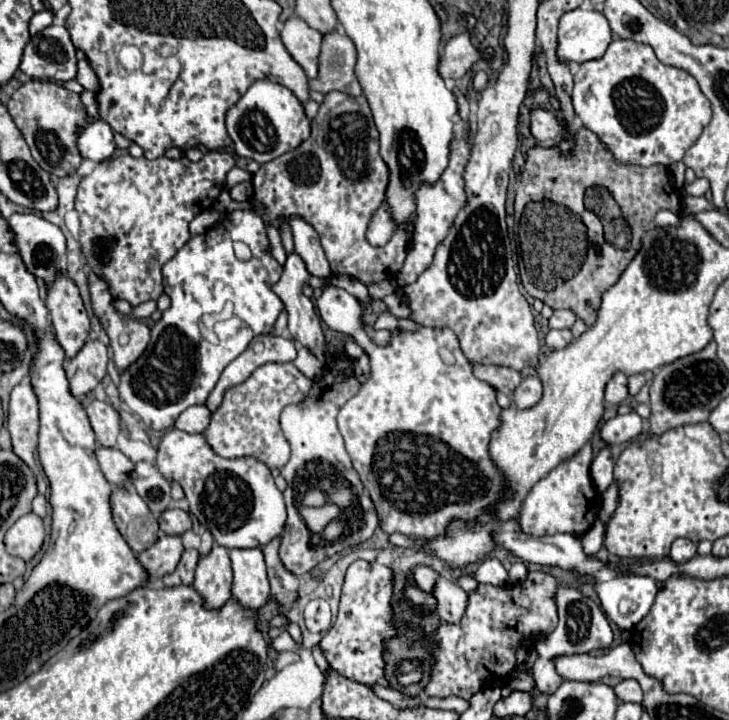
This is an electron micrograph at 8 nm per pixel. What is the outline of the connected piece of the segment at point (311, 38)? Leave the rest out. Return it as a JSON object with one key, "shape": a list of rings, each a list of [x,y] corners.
{"shape":[[[289,17],[281,27],[281,41],[289,55],[305,69],[307,77],[315,77],[315,57],[319,57],[321,33],[317,29],[311,29],[303,19]]]}

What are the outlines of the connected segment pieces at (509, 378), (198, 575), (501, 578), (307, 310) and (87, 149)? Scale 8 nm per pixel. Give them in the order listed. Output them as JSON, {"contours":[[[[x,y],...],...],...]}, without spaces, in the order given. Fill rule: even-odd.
{"contours":[[[[473,365],[473,373],[477,379],[487,381],[497,391],[511,395],[515,387],[521,383],[521,375],[507,367],[493,367],[493,365]]],[[[215,543],[209,555],[201,557],[197,563],[193,587],[207,601],[209,609],[219,609],[221,605],[225,605],[225,601],[231,599],[231,583],[233,573],[229,551]]],[[[485,559],[485,561],[479,565],[475,579],[477,579],[479,583],[491,583],[491,585],[495,585],[495,587],[509,587],[509,585],[511,585],[505,567],[503,567],[501,561],[497,561],[497,559]]],[[[289,253],[289,255],[287,255],[287,261],[285,261],[285,265],[283,265],[283,275],[281,275],[281,279],[275,283],[275,293],[281,297],[287,313],[289,313],[289,333],[291,333],[291,337],[297,339],[297,341],[301,341],[301,345],[309,347],[311,353],[313,353],[321,363],[325,363],[329,351],[327,351],[327,345],[325,345],[325,339],[323,339],[323,333],[321,333],[321,321],[319,321],[319,315],[317,315],[317,311],[315,311],[313,301],[303,295],[303,287],[305,287],[305,283],[309,281],[309,277],[311,277],[311,275],[309,275],[303,259],[301,259],[297,253]]],[[[87,115],[87,123],[77,135],[77,149],[83,159],[91,159],[97,163],[109,159],[115,151],[111,125],[99,117]]]]}

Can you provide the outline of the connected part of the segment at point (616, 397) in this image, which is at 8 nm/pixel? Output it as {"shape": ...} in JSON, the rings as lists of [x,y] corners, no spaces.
{"shape":[[[621,371],[613,373],[613,377],[609,379],[607,387],[605,387],[605,401],[619,405],[621,401],[625,401],[629,395],[627,391],[627,375],[623,375]]]}

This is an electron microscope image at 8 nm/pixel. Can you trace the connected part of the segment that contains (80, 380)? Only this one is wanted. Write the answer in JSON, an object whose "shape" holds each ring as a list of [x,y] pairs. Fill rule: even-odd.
{"shape":[[[91,341],[83,345],[83,349],[69,361],[65,361],[67,379],[71,385],[71,393],[77,399],[83,399],[89,391],[93,391],[105,377],[109,363],[109,349],[101,341]]]}

